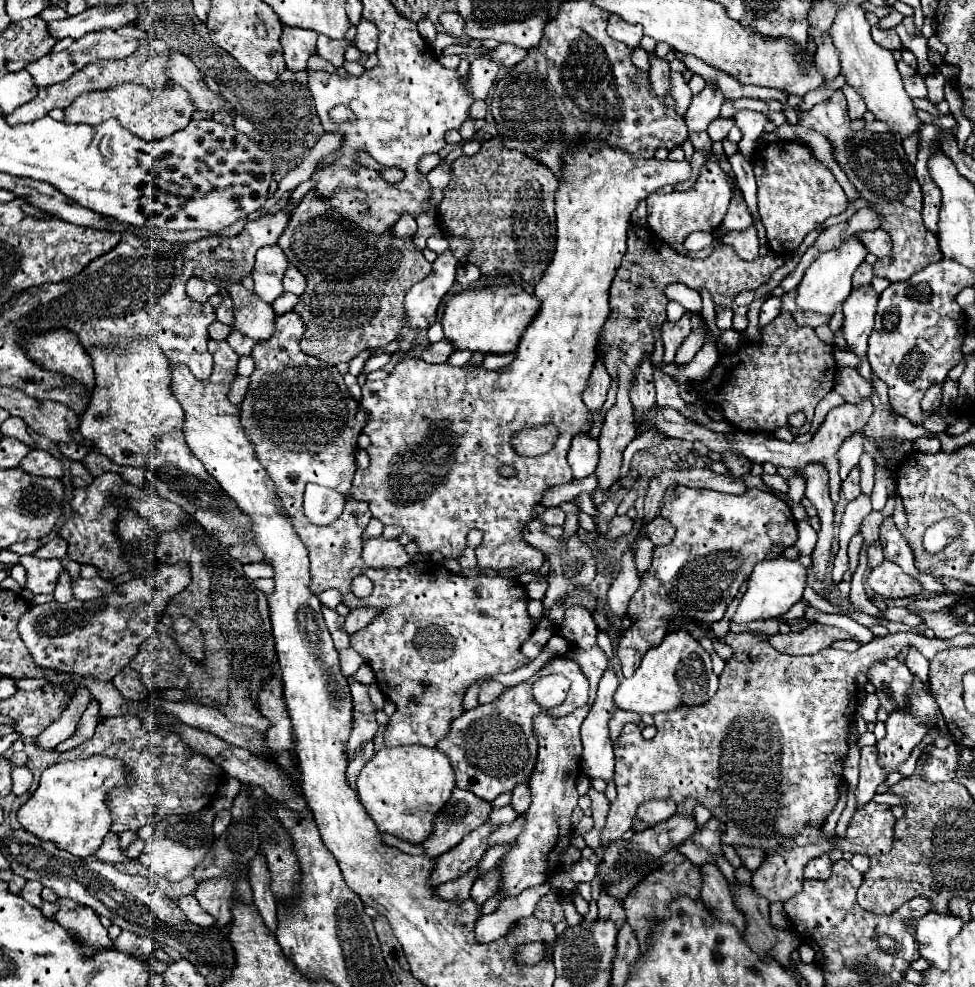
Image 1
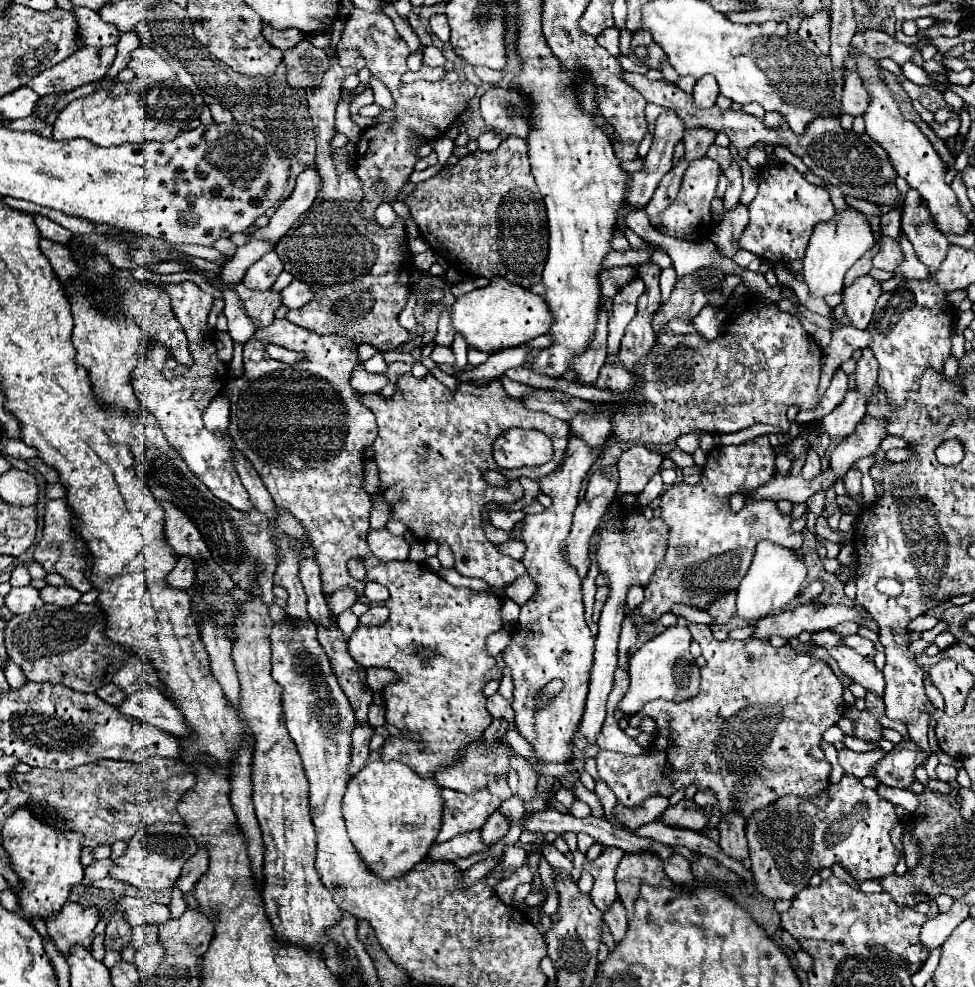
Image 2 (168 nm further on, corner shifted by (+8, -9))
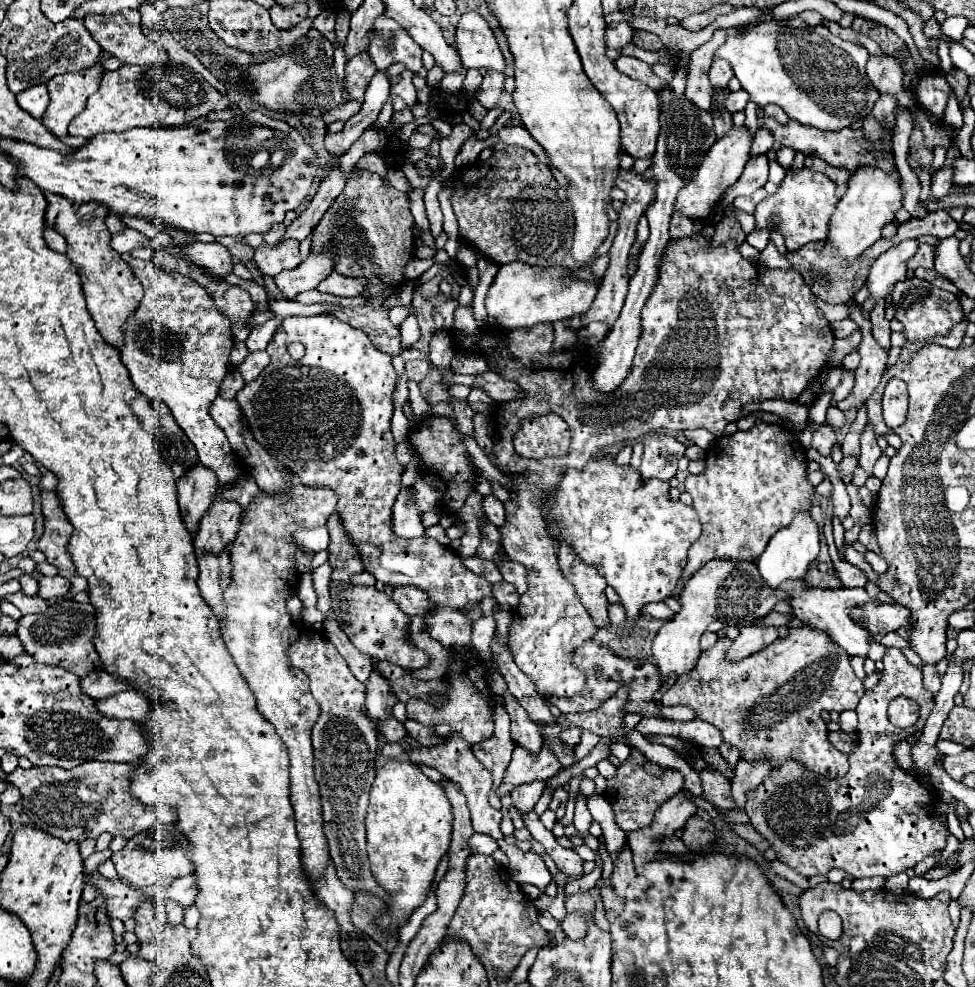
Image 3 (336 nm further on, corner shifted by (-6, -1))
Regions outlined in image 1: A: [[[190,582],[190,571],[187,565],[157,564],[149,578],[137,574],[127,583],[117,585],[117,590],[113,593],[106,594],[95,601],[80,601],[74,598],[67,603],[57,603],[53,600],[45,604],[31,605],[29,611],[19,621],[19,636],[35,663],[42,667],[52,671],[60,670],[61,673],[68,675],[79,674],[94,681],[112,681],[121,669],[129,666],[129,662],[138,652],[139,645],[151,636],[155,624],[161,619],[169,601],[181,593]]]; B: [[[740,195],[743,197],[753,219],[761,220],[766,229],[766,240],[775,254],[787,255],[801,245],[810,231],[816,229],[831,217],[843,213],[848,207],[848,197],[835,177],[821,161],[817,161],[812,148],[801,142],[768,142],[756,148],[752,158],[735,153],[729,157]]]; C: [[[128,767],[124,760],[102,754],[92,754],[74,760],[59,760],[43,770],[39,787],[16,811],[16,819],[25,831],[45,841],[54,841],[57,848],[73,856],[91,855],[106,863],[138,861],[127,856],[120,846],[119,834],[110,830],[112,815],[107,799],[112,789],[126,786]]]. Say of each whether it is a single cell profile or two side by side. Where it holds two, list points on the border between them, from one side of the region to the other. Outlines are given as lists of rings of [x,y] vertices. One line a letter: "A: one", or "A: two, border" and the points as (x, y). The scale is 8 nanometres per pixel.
A: one
B: two, border (752, 158), (757, 209), (760, 218)
C: two, border (109, 829), (94, 850), (94, 854)

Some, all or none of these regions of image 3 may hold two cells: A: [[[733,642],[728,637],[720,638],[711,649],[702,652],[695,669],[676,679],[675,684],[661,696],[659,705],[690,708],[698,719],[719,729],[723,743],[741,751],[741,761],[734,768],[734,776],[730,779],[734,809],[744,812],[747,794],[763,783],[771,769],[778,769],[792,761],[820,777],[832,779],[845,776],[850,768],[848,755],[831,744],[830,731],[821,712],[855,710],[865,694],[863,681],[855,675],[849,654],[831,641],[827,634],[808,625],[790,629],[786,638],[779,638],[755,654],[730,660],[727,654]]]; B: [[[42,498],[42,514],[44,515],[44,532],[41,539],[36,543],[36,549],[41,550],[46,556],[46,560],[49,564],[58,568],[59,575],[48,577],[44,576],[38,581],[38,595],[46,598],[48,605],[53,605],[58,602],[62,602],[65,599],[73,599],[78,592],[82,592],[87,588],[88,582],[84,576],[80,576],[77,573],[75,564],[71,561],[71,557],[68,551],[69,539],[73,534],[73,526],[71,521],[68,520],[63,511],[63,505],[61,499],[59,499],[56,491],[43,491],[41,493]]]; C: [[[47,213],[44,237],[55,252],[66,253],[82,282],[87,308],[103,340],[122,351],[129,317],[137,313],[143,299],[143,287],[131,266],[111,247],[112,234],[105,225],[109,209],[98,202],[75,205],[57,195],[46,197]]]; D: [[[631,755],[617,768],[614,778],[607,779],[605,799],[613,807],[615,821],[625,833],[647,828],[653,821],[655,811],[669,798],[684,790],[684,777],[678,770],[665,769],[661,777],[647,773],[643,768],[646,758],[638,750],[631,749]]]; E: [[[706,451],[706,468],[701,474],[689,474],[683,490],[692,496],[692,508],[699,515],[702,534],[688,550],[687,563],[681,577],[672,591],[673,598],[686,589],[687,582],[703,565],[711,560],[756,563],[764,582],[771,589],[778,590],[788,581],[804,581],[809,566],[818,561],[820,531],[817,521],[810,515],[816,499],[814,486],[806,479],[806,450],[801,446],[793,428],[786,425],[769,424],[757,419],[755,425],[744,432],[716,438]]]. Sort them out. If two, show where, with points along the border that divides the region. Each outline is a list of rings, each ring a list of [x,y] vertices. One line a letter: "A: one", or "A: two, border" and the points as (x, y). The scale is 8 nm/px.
A: two, border (741, 761), (761, 760), (765, 761), (772, 768)
B: two, border (58, 576), (62, 575), (67, 580), (69, 593), (62, 598), (49, 598), (47, 600)
C: two, border (46, 225), (53, 227), (64, 238), (66, 252)
D: one
E: two, border (809, 514), (799, 513), (789, 525), (779, 529), (768, 540), (756, 562)

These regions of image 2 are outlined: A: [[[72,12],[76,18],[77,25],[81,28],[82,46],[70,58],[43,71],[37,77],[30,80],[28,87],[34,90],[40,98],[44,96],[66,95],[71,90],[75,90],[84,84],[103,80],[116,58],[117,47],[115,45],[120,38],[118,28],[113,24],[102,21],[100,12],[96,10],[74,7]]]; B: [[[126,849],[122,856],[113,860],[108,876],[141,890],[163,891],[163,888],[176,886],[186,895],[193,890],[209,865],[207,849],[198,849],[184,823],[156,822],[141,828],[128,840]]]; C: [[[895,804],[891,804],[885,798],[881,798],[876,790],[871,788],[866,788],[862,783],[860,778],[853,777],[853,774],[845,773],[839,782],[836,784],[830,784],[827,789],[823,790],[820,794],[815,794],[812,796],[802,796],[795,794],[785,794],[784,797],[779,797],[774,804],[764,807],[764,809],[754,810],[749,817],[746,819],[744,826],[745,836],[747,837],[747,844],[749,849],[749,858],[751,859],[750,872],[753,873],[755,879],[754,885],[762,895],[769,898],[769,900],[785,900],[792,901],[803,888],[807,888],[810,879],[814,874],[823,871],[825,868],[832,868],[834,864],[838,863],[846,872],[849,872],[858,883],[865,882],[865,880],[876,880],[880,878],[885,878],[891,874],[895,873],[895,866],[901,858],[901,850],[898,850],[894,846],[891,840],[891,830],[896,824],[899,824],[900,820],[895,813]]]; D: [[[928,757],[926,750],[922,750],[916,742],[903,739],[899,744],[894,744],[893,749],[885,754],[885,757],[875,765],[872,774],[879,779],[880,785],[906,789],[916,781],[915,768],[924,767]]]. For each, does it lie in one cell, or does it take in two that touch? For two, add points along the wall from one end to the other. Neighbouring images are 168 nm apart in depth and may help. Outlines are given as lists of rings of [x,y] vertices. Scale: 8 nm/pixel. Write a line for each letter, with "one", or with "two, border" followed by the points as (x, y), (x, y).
A: two, border (82, 45), (98, 46), (114, 46)
B: two, border (198, 849), (180, 869), (176, 885)
C: one
D: one

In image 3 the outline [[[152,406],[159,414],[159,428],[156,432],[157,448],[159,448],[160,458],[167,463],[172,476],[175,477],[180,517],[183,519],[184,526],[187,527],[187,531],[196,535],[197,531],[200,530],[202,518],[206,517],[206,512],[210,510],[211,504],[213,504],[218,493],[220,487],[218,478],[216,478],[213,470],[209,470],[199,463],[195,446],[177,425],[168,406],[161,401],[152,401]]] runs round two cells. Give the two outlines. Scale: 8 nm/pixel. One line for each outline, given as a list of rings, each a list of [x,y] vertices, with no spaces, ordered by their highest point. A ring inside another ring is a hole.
[[[152,401],[152,406],[159,414],[156,443],[160,458],[167,463],[172,476],[178,481],[200,464],[196,448],[177,425],[175,417],[164,402]]]
[[[201,463],[176,481],[180,517],[192,535],[200,530],[202,518],[210,510],[219,487],[215,472]]]

